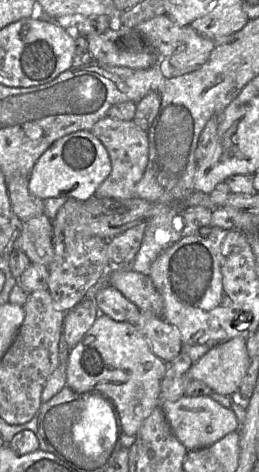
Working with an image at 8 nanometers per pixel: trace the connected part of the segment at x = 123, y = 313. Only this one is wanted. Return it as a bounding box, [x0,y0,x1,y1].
[94,285,140,326]

